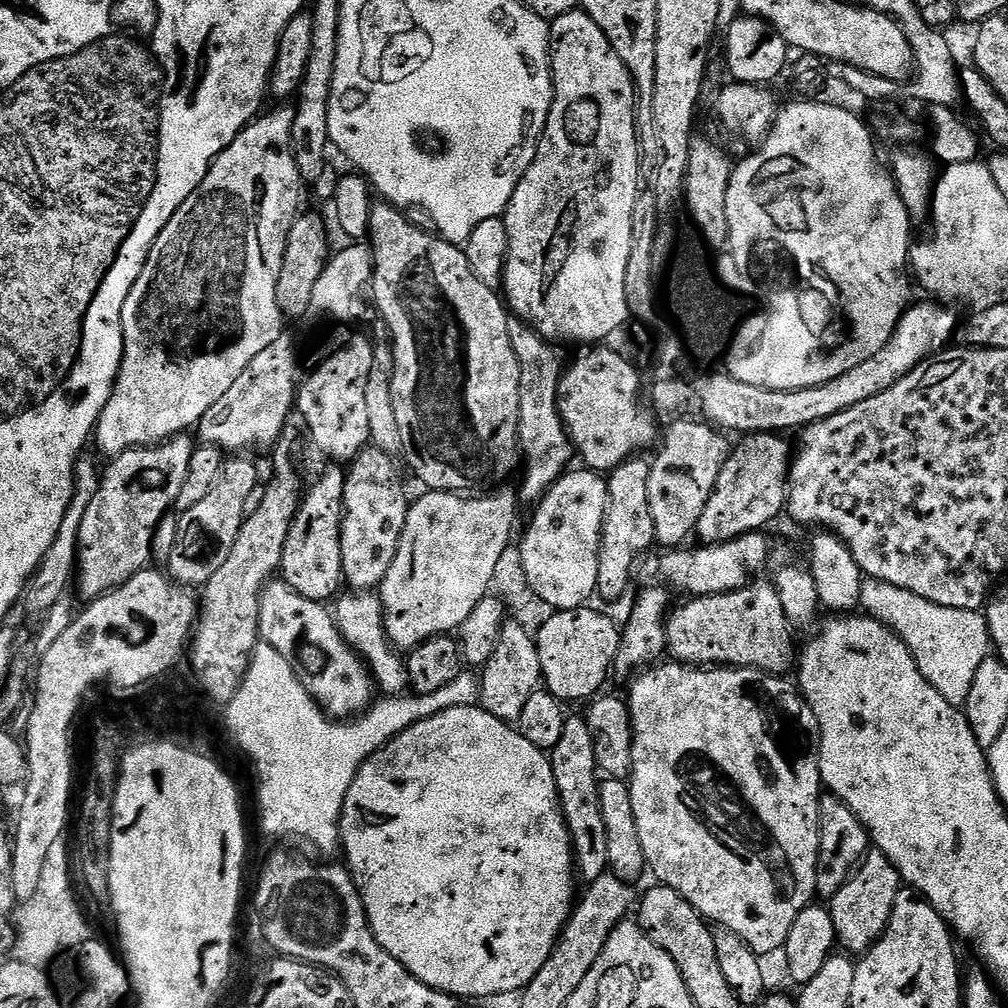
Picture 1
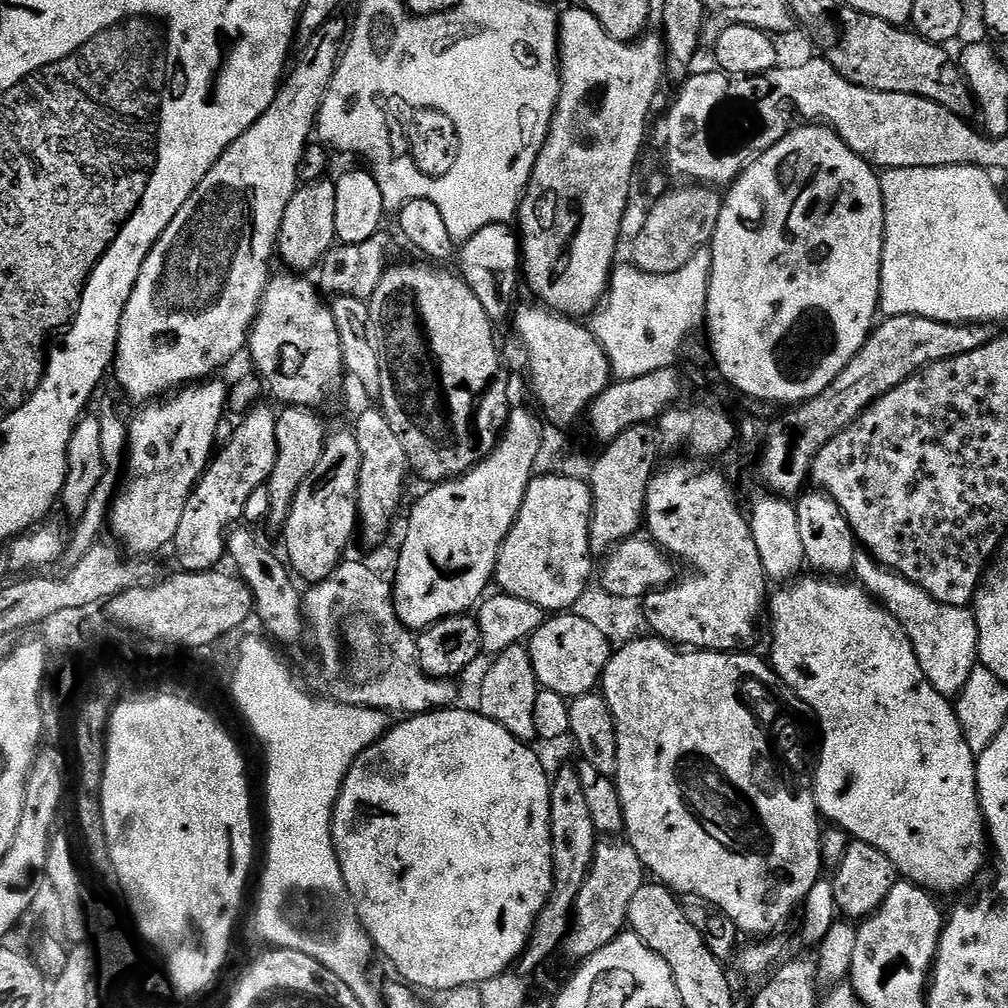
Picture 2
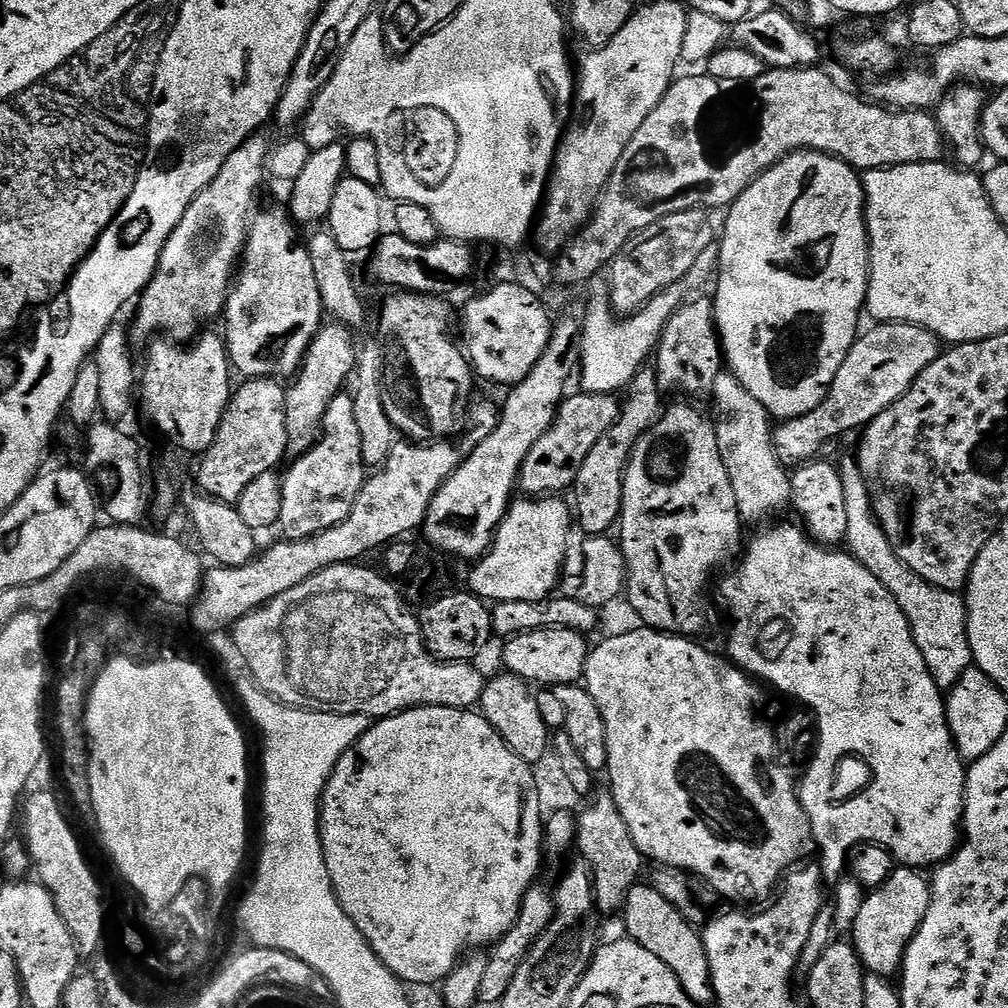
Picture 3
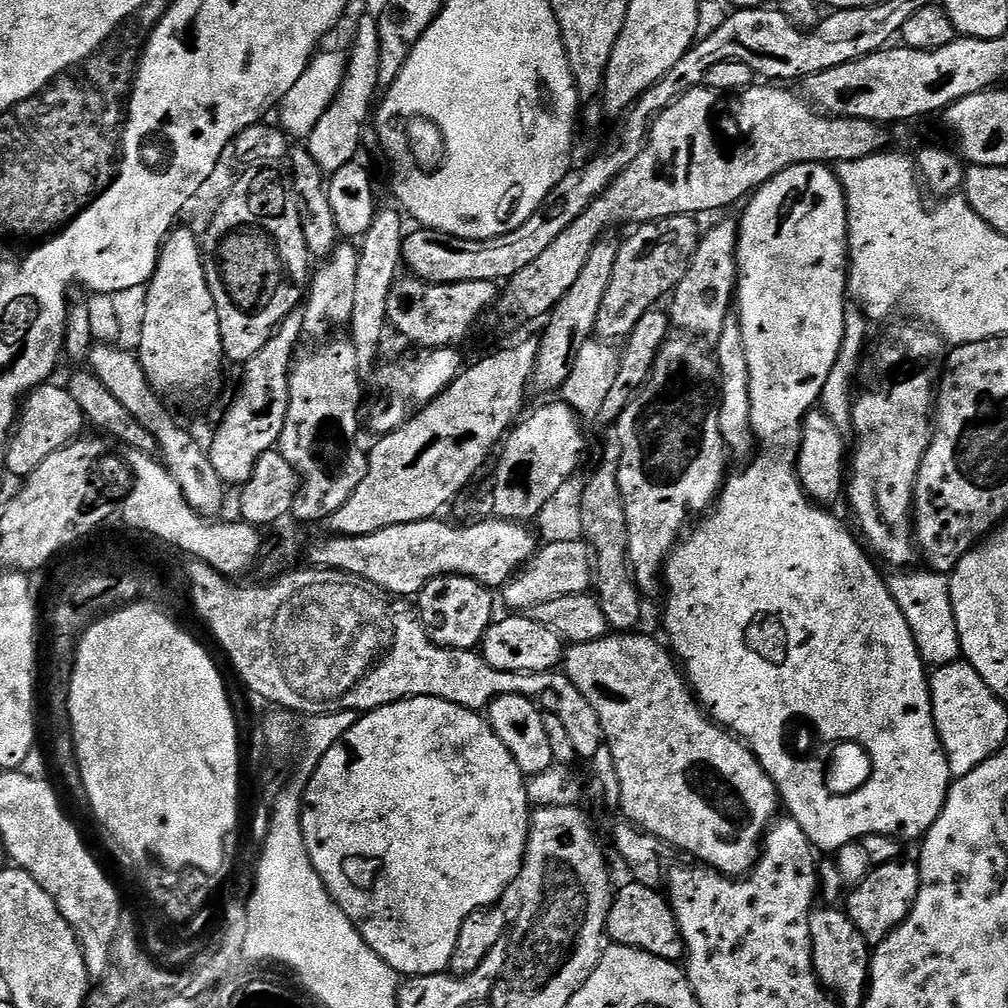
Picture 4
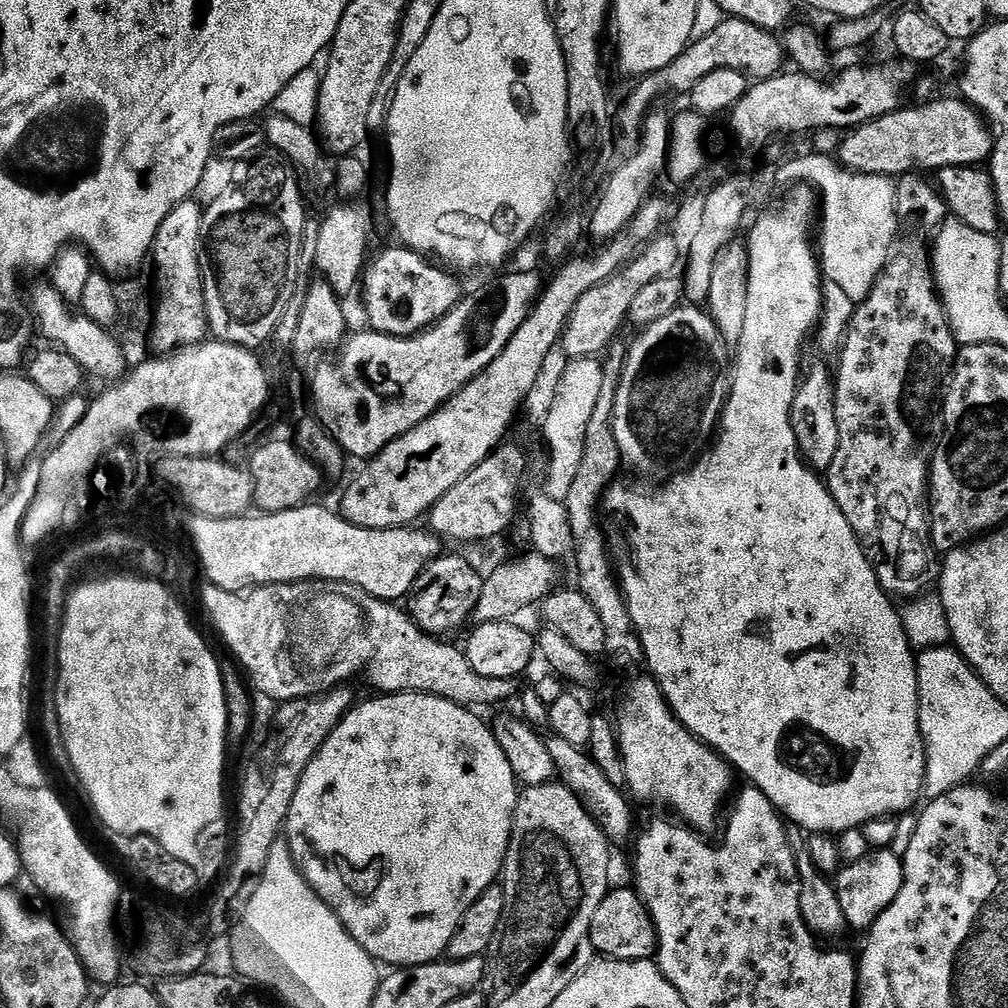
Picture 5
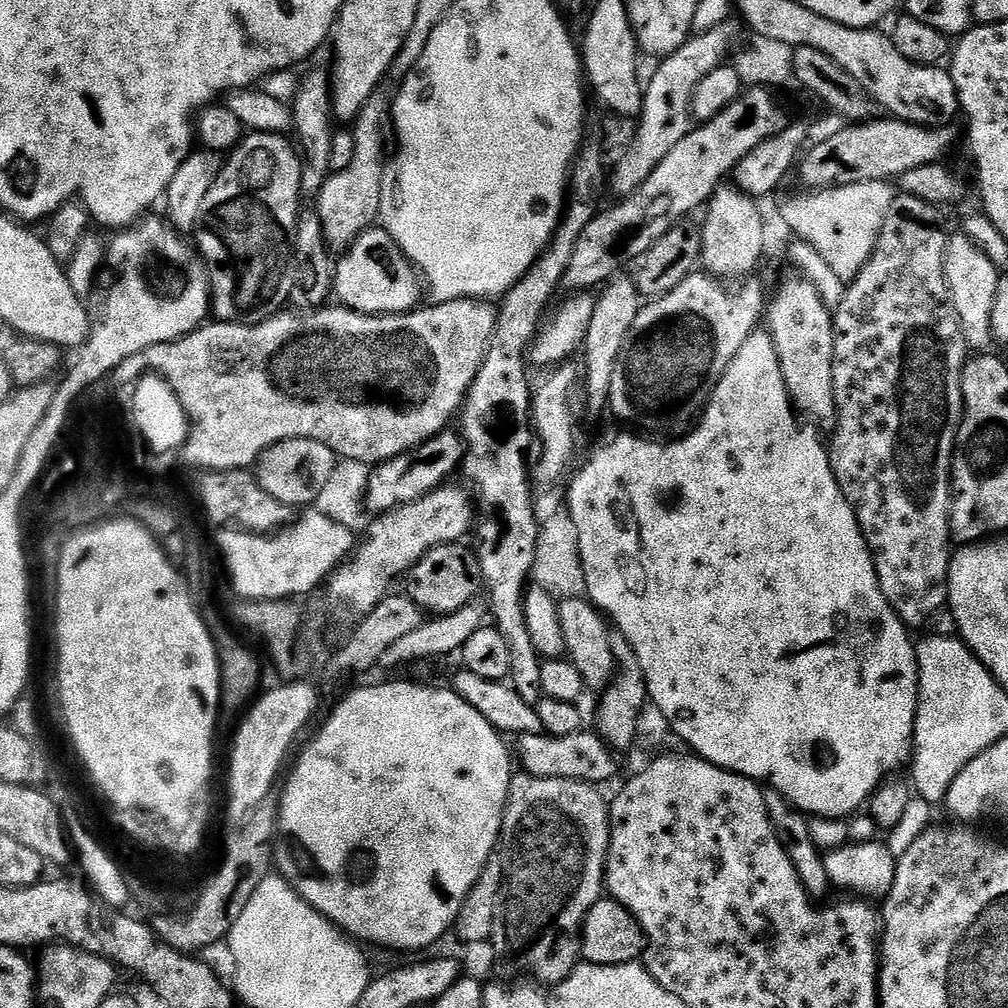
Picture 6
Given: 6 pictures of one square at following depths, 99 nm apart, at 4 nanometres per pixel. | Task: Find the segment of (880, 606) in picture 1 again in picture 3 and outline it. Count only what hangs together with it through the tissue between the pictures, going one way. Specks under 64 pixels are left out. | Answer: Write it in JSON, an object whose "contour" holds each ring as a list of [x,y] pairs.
{"contour":[[[855,455],[844,456],[838,460],[842,490],[846,493],[846,548],[854,559],[862,562],[886,590],[898,602],[902,614],[910,622],[910,630],[914,634],[914,642],[918,642],[918,650],[922,650],[922,658],[926,658],[926,666],[934,678],[934,682],[942,690],[951,690],[962,678],[967,668],[973,667],[970,638],[968,637],[968,608],[964,604],[964,596],[958,592],[947,592],[914,574],[898,554],[894,554],[894,546],[890,546],[890,538],[882,530],[876,520],[876,512],[872,509],[872,493],[868,490],[868,482],[860,473],[860,462]]]}

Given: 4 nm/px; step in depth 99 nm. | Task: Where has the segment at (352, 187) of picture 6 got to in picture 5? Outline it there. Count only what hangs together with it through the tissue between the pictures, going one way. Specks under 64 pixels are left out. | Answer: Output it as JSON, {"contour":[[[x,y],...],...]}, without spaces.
{"contour":[[[340,202],[319,221],[320,229],[314,237],[316,244],[315,269],[330,282],[338,294],[357,291],[366,267],[368,252],[368,235],[372,232],[372,212],[360,202]]]}

